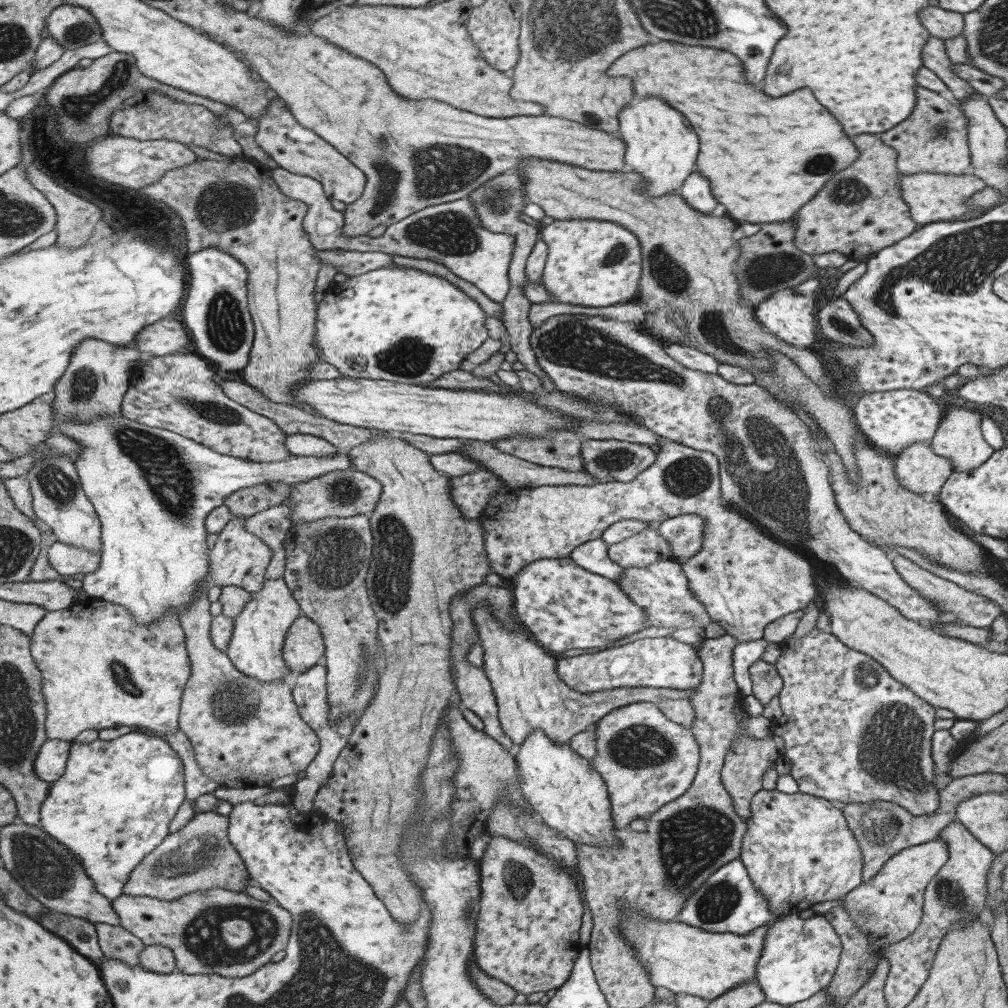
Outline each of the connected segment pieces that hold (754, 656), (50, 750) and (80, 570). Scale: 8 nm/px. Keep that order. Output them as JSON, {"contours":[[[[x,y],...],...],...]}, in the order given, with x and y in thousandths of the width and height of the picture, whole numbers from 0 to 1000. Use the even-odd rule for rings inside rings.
{"contours":[[[[757,633],[750,636],[741,636],[727,642],[726,662],[730,680],[733,682],[734,688],[739,690],[744,688],[744,675],[742,675],[742,661],[749,657],[759,647],[759,643],[765,636]]],[[[63,734],[45,735],[36,752],[36,768],[50,777],[59,774],[67,762],[70,742],[71,737]]],[[[57,536],[48,548],[51,560],[61,570],[90,569],[101,561],[101,546],[90,549],[88,545],[77,545]]]]}

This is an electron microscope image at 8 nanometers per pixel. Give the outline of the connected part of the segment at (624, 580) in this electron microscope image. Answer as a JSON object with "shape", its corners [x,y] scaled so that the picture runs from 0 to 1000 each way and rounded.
{"shape":[[[651,556],[637,563],[624,563],[617,565],[618,569],[614,575],[610,575],[612,582],[624,590],[624,596],[632,601],[640,603],[639,617],[643,621],[654,623],[686,623],[686,621],[699,622],[705,617],[705,612],[700,608],[699,602],[686,589],[682,583],[683,575],[676,565],[675,560],[668,557]]]}

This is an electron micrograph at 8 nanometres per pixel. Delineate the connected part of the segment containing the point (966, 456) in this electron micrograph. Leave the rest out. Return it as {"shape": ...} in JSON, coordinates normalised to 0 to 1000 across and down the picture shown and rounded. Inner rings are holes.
{"shape":[[[939,403],[936,406],[935,418],[924,434],[922,443],[928,451],[941,455],[945,467],[953,468],[969,465],[986,447],[986,444],[975,437],[972,430],[972,411],[969,408],[962,408],[959,403]]]}

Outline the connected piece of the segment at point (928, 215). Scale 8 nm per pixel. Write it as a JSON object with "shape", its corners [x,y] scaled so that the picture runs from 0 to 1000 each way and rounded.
{"shape":[[[913,171],[908,173],[892,173],[893,195],[900,202],[903,215],[912,224],[924,219],[950,219],[961,217],[971,212],[969,208],[961,206],[958,200],[964,192],[971,190],[978,184],[973,177],[965,173],[936,173],[927,171]]]}

